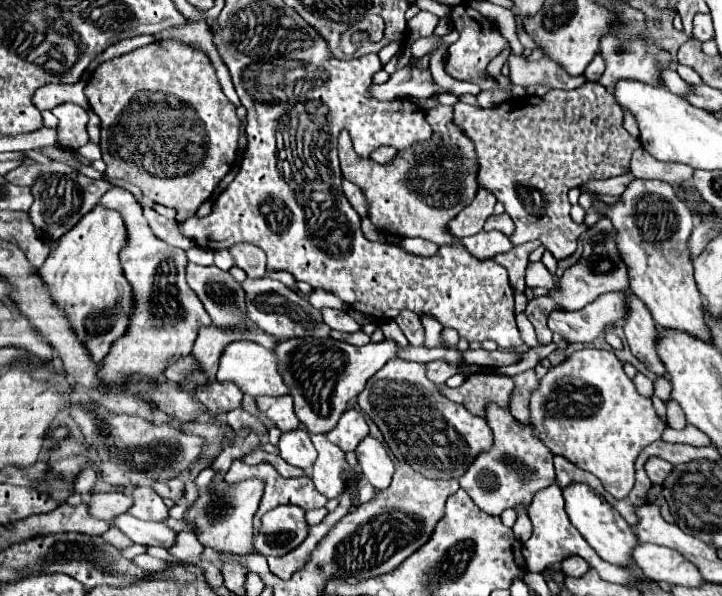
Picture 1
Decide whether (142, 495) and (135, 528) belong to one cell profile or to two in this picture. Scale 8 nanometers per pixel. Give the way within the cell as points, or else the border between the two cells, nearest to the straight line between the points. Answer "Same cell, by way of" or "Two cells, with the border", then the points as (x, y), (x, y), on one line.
Two cells, with the border (129, 512), (131, 515), (133, 515), (133, 517), (136, 517), (137, 519), (142, 519), (143, 521), (165, 522)

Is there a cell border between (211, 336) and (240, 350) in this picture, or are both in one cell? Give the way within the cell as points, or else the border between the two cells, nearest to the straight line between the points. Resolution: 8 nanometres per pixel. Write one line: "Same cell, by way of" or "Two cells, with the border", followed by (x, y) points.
Two cells, with the border (216, 380), (220, 356), (223, 355), (224, 348), (228, 344), (234, 343), (236, 340), (247, 340), (274, 350)

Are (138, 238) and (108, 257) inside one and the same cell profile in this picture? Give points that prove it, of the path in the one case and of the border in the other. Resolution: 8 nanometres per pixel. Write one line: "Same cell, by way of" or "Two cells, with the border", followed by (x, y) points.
Two cells, with the border (111, 209), (118, 211), (122, 215), (127, 228), (128, 245), (120, 252), (120, 262), (124, 278), (127, 278), (127, 281), (132, 285), (132, 289)

